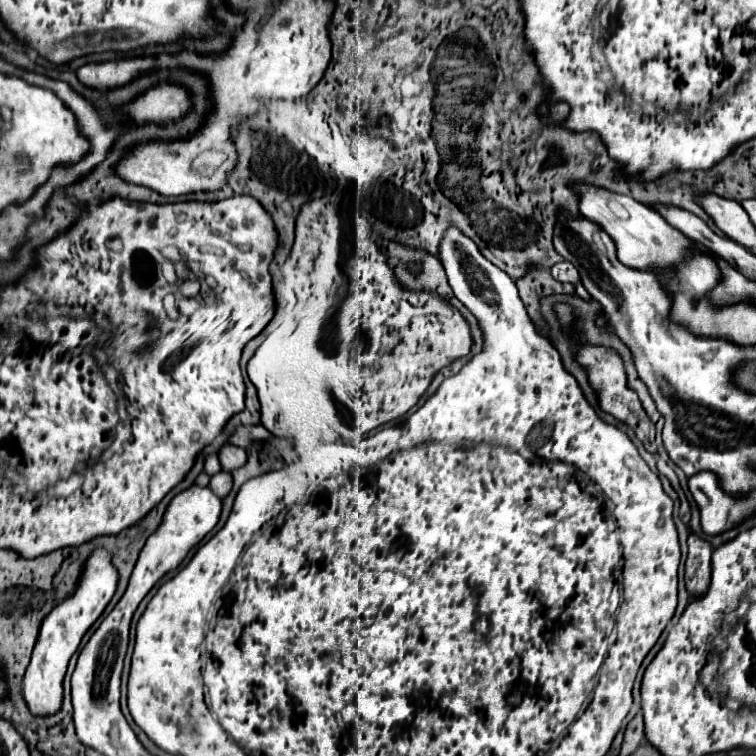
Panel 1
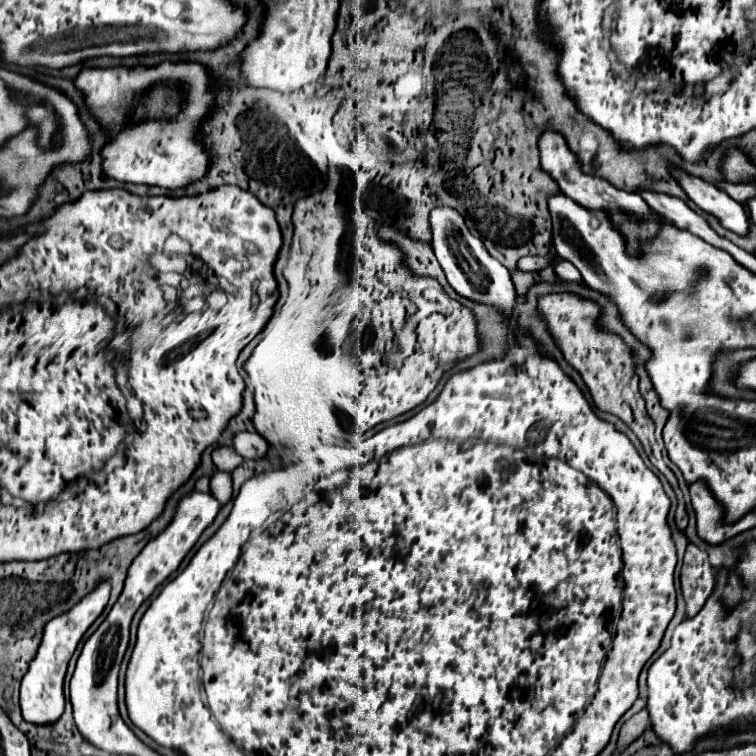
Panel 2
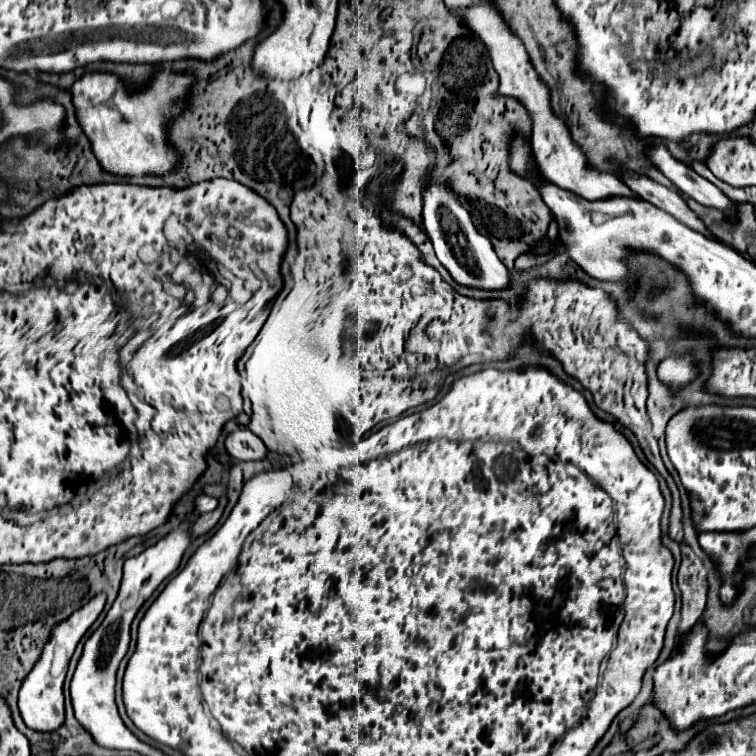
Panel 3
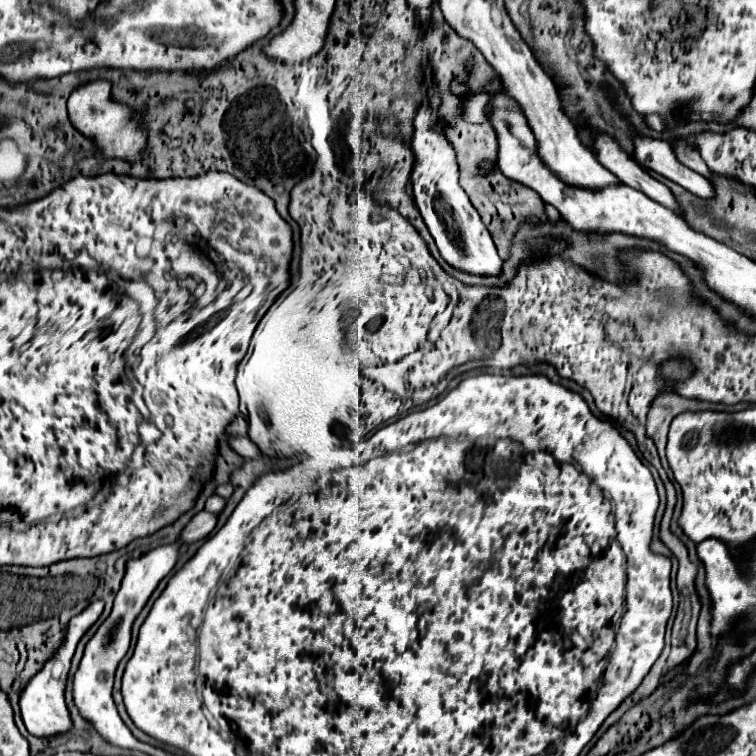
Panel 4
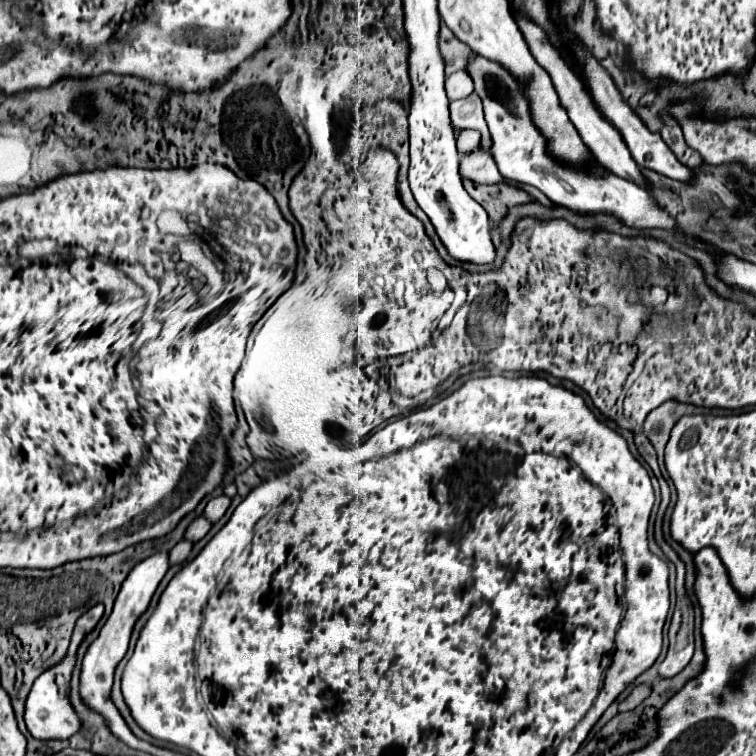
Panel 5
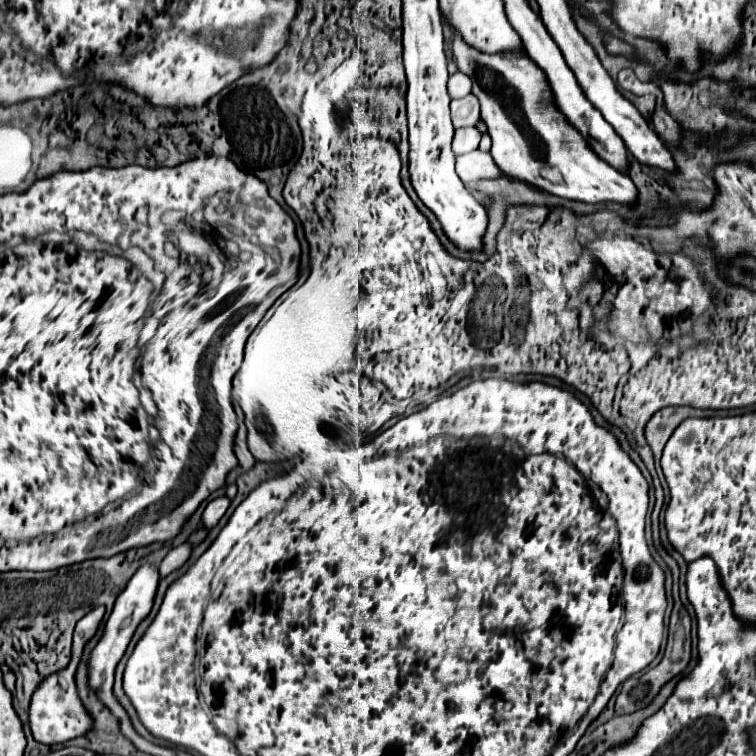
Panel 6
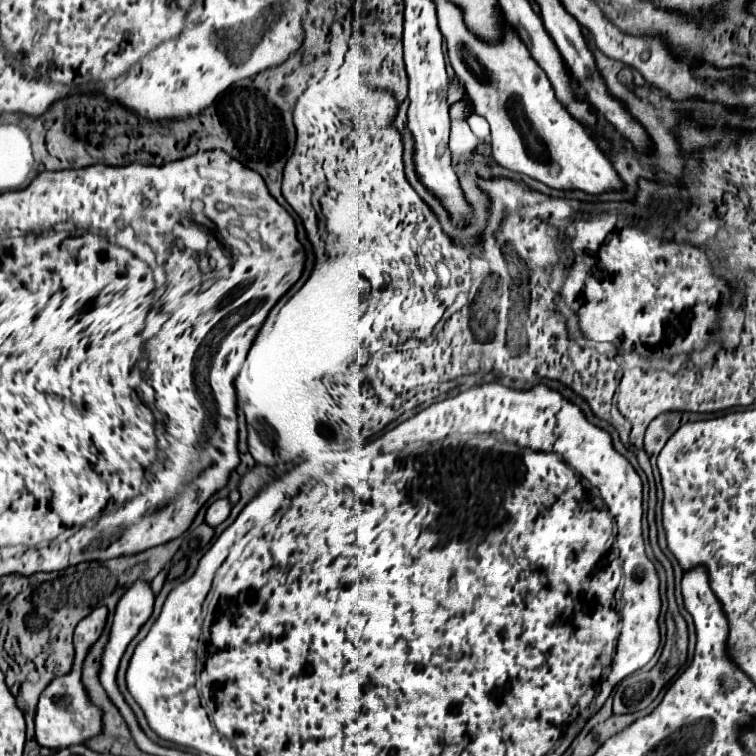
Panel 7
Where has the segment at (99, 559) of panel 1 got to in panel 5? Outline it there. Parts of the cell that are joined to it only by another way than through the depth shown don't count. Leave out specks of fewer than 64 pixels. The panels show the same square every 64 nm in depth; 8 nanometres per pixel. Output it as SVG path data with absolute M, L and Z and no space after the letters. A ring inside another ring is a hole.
M96 604L92 606L88 612L84 612L84 616L80 616L80 620L76 620L76 628L72 632L72 640L70 640L70 648L68 648L68 656L64 656L64 660L60 660L60 664L54 664L52 668L48 668L48 672L42 672L36 680L34 686L28 694L26 700L26 710L24 710L24 722L28 726L28 732L38 738L38 740L62 740L62 738L70 738L72 734L78 732L80 728L80 720L68 700L70 694L70 674L76 662L76 650L82 642L82 638L98 624L98 620L104 614L104 604Z

